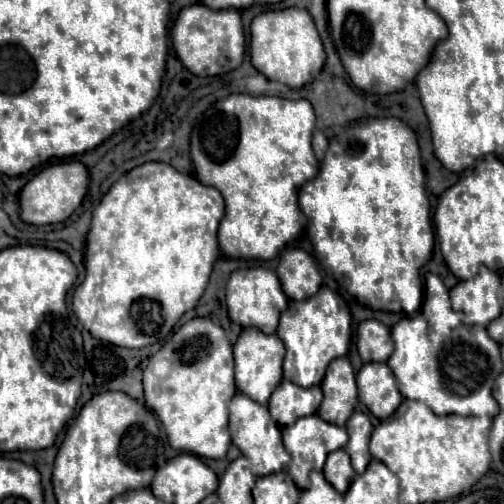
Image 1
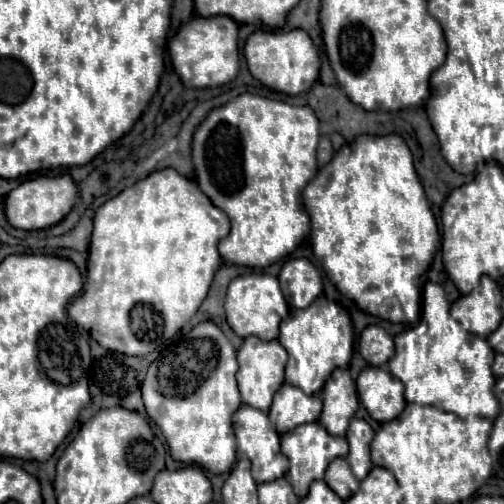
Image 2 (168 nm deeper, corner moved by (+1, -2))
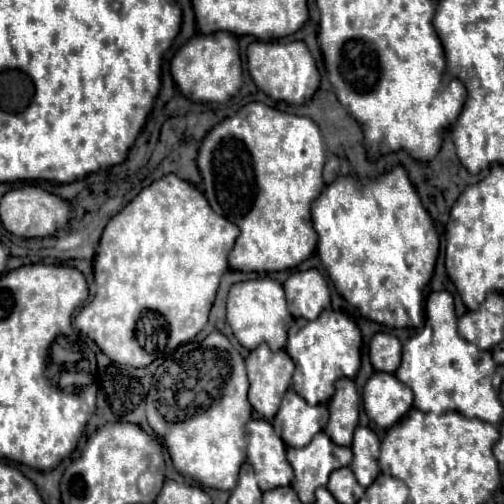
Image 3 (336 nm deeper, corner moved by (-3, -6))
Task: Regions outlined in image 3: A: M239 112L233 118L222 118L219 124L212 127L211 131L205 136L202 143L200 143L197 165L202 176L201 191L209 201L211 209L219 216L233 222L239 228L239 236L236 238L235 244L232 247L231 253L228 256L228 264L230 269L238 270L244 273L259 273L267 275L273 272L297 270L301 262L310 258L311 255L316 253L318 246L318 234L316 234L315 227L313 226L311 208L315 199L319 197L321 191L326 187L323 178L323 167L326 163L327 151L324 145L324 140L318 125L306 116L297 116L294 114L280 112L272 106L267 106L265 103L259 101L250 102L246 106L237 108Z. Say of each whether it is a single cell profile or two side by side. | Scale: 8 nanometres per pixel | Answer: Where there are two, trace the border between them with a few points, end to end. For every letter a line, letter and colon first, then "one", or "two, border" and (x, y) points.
A: one

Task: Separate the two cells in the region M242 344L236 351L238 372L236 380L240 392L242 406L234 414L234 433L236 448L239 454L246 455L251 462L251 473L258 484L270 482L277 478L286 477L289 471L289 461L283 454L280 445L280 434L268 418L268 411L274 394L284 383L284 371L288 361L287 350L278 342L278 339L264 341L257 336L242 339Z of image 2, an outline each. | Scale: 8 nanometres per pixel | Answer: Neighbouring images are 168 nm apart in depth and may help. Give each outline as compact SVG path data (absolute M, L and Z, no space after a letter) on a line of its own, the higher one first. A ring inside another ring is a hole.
M249 336L241 341L242 344L236 351L238 362L236 380L242 403L268 413L274 394L284 383L284 371L288 361L287 350L284 350L278 339L264 341L257 336Z
M242 403L242 406L234 414L234 433L236 448L239 454L244 454L246 458L249 458L251 473L257 485L286 477L286 472L289 471L289 461L286 454L283 454L280 434L274 430L268 413Z

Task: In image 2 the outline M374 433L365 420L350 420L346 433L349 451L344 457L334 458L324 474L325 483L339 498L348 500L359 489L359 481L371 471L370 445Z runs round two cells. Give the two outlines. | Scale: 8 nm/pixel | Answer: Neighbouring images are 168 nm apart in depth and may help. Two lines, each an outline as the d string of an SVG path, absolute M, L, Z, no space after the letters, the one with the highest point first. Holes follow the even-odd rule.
M352 418L346 433L349 451L346 458L355 477L363 480L371 471L370 445L374 438L374 429L361 418Z
M344 457L332 460L324 474L324 481L343 500L348 500L359 489L359 479Z

